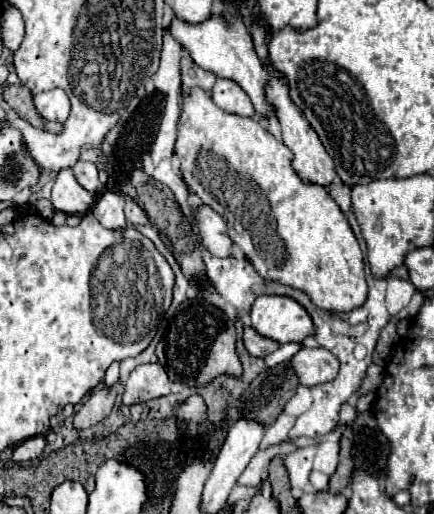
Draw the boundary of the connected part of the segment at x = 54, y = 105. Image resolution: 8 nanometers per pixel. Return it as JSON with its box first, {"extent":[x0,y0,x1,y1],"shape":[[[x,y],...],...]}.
{"extent":[33,88,69,122],"shape":[[[53,88],[49,92],[41,92],[33,96],[35,100],[35,108],[37,112],[45,118],[45,120],[57,120],[57,122],[65,122],[69,118],[69,98],[61,88]]]}

